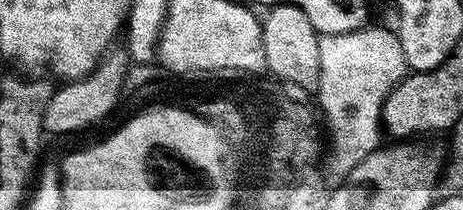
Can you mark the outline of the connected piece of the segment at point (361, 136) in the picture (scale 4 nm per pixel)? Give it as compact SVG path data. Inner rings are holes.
M365 25L358 31L351 31L350 33L342 33L341 35L321 35L320 44L318 45L318 53L322 61L322 77L320 78L320 89L318 92L318 98L320 98L320 107L324 110L324 119L328 122L328 133L326 129L326 135L332 138L332 144L327 144L326 155L328 151L328 171L327 174L333 175L336 181L343 181L347 179L348 175L354 169L354 165L358 165L363 159L370 153L374 153L377 147L381 146L382 139L382 116L384 114L384 102L388 96L388 92L404 78L405 75L409 74L410 68L406 57L402 53L402 45L400 44L399 34L395 30L387 31L384 27L372 27L373 25Z

